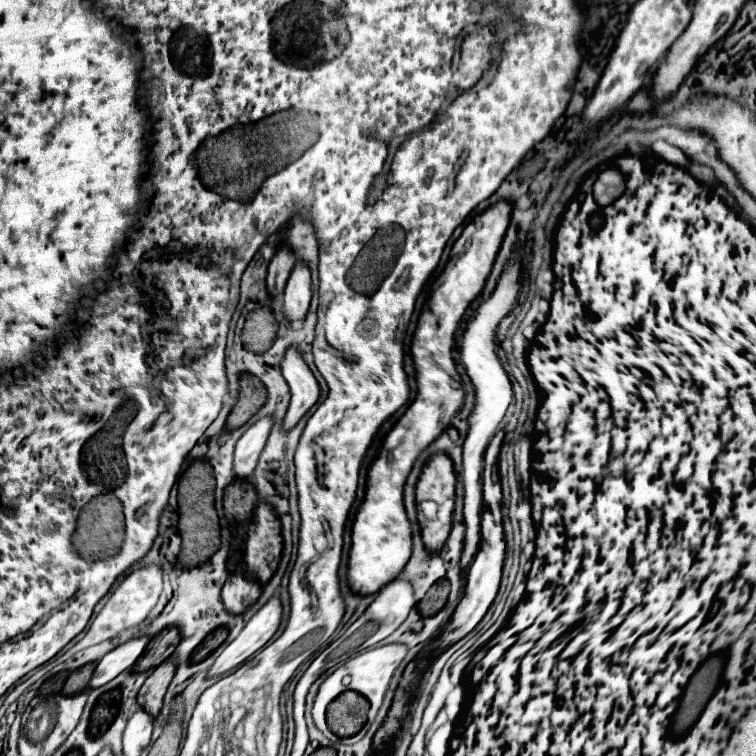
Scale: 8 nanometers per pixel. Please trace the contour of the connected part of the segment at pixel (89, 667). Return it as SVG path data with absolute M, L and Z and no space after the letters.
M86 664L86 666L74 670L74 672L68 676L68 680L66 680L64 688L62 688L62 694L64 694L64 696L74 696L76 692L86 690L86 688L88 688L88 682L90 682L90 676L92 676L92 672L94 672L94 666L96 666L96 664Z

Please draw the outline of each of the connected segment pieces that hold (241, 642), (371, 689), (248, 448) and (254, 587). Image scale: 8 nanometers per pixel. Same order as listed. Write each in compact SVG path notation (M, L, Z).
M270 598L266 602L266 606L262 606L260 612L256 612L250 618L250 622L244 626L244 630L212 662L212 666L206 670L206 676L208 678L222 676L222 674L238 668L242 662L246 662L260 648L264 648L266 642L278 630L280 616L282 616L280 600L278 598Z
M386 644L386 646L374 646L374 648L368 648L368 650L364 650L364 652L360 652L358 656L354 656L354 658L350 658L346 664L342 664L336 672L332 672L324 682L322 682L322 686L320 686L320 692L318 692L318 696L316 696L316 700L314 700L314 708L312 708L312 718L314 718L314 724L316 724L316 728L320 730L320 732L324 732L324 736L326 738L330 738L332 742L342 742L342 744L356 744L364 734L366 734L366 730L360 730L358 734L354 734L354 736L348 736L348 738L338 738L338 736L334 736L328 728L326 728L326 706L336 698L336 696L340 696L342 692L346 692L346 690L354 690L354 692L358 692L358 694L362 694L362 696L368 696L368 702L370 702L370 712L368 712L368 720L374 720L374 716L376 716L376 712L378 712L378 708L380 708L380 704L382 704L382 700L384 700L384 694L386 694L386 690L388 690L388 684L390 684L390 678L392 678L392 674L394 674L394 670L400 666L400 662L404 660L404 656L406 656L406 652L408 652L408 648L404 646L404 644Z
M264 418L258 420L254 426L250 426L242 438L236 444L234 452L234 474L240 480L248 480L254 474L254 468L258 464L258 458L262 454L262 448L266 446L268 434L272 430L272 420Z
M236 572L222 588L222 602L230 614L244 614L260 596L260 584L254 584L244 572Z

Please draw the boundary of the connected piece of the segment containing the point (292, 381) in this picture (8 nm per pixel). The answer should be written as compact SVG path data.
M290 348L286 352L286 356L282 360L282 374L286 376L286 382L292 392L290 408L288 408L284 422L282 422L282 430L288 432L318 402L320 386L296 348Z

